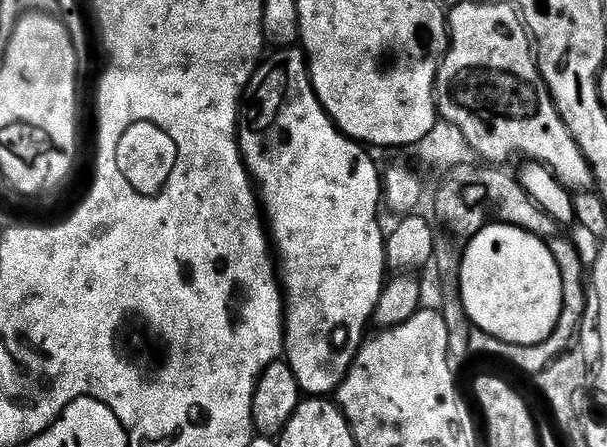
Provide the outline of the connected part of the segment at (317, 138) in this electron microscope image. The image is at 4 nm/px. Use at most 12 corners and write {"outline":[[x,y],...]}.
{"outline":[[283,57],[239,151],[281,262],[283,348],[334,394],[385,297],[381,169]]}

